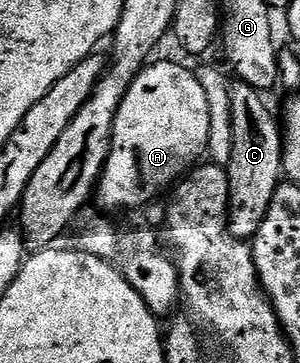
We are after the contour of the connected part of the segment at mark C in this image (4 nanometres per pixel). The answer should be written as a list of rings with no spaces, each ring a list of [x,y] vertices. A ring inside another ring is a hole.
[[[234,80],[230,82],[230,111],[232,112],[232,152],[230,164],[226,167],[230,185],[230,209],[228,229],[239,240],[253,239],[260,228],[272,196],[278,191],[284,178],[282,168],[282,148],[284,136],[280,122],[274,119],[272,111],[266,107],[263,95],[248,83]]]

